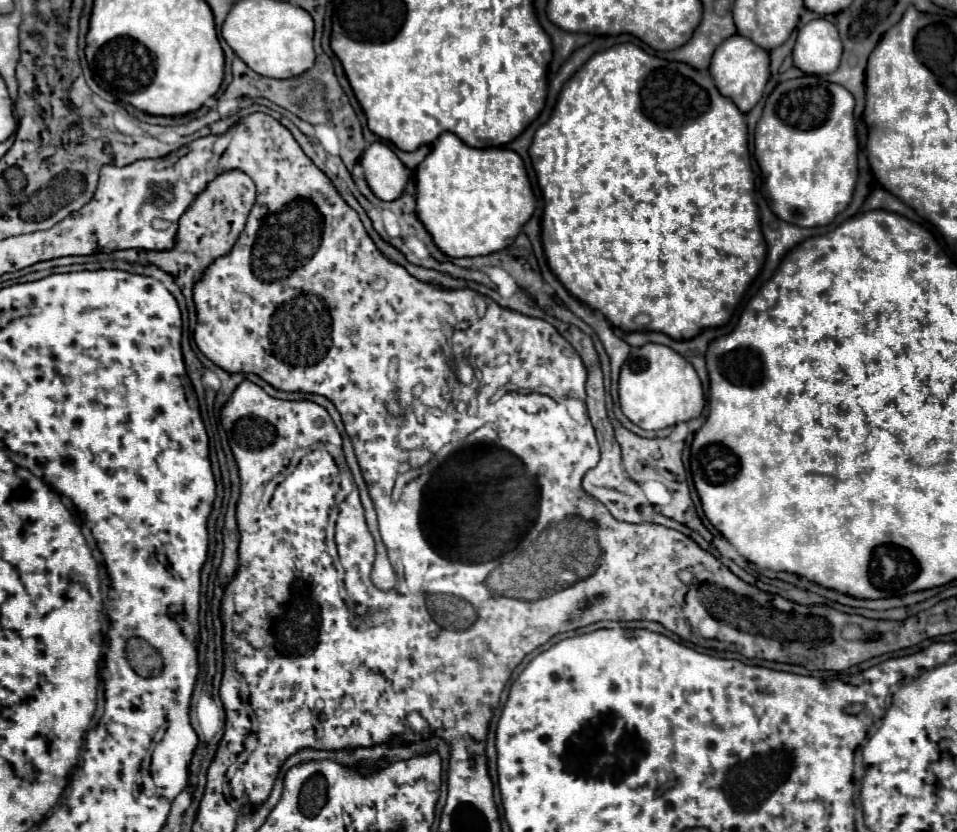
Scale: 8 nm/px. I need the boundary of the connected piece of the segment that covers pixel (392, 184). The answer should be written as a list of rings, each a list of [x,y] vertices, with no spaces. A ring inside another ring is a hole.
[[[374,142],[366,148],[366,154],[362,156],[362,168],[372,192],[386,202],[400,198],[410,180],[408,168],[384,142]]]

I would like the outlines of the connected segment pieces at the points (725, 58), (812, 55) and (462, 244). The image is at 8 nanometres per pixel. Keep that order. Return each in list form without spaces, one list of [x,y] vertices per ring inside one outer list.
[[[734,34],[716,48],[710,64],[710,74],[718,90],[722,90],[722,94],[726,94],[742,112],[748,112],[762,98],[764,86],[770,78],[770,56],[764,48],[756,46],[750,38]]]
[[[816,18],[804,24],[798,30],[792,56],[794,66],[806,74],[834,72],[842,58],[842,40],[838,28],[826,18]]]
[[[444,132],[432,144],[430,154],[416,170],[416,212],[432,234],[434,244],[452,258],[484,256],[508,248],[522,226],[530,220],[536,206],[532,184],[528,180],[522,158],[508,148],[470,148],[456,134]]]

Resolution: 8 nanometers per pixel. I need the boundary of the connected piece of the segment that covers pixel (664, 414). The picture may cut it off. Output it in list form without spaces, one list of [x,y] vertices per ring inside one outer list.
[[[644,344],[632,348],[620,370],[620,408],[644,430],[660,430],[678,422],[698,418],[704,408],[702,382],[688,360],[662,344]]]

